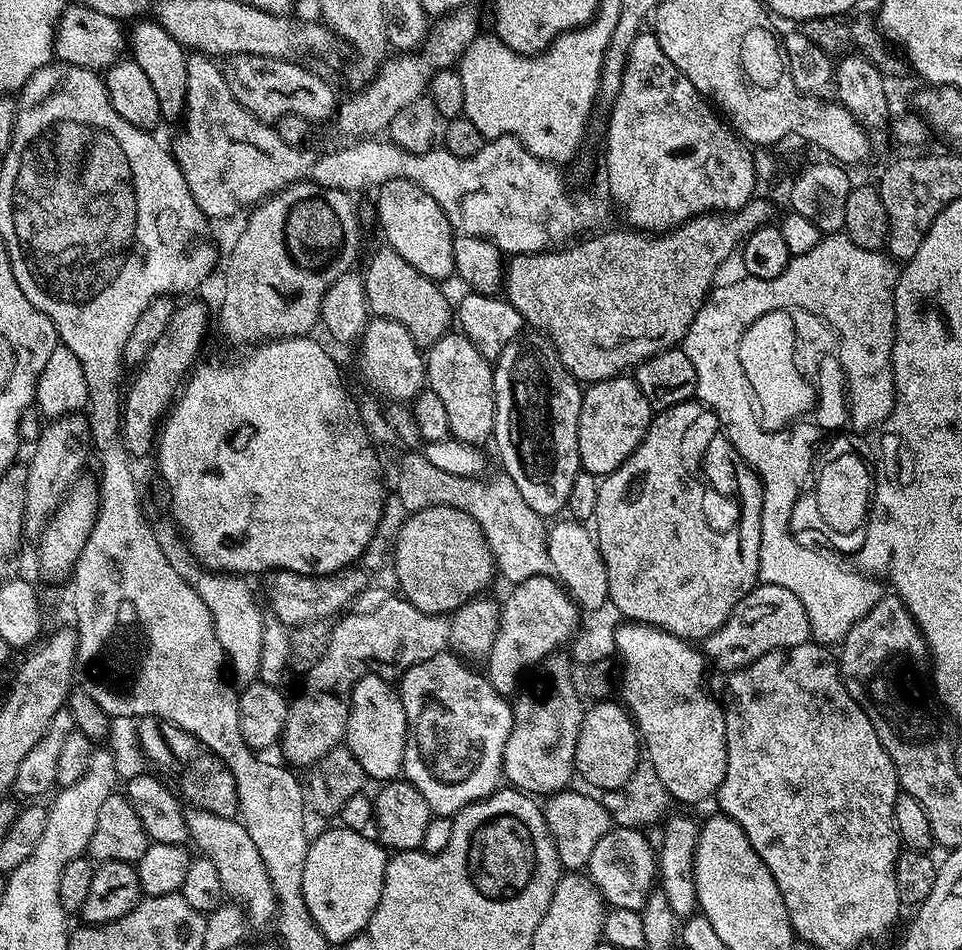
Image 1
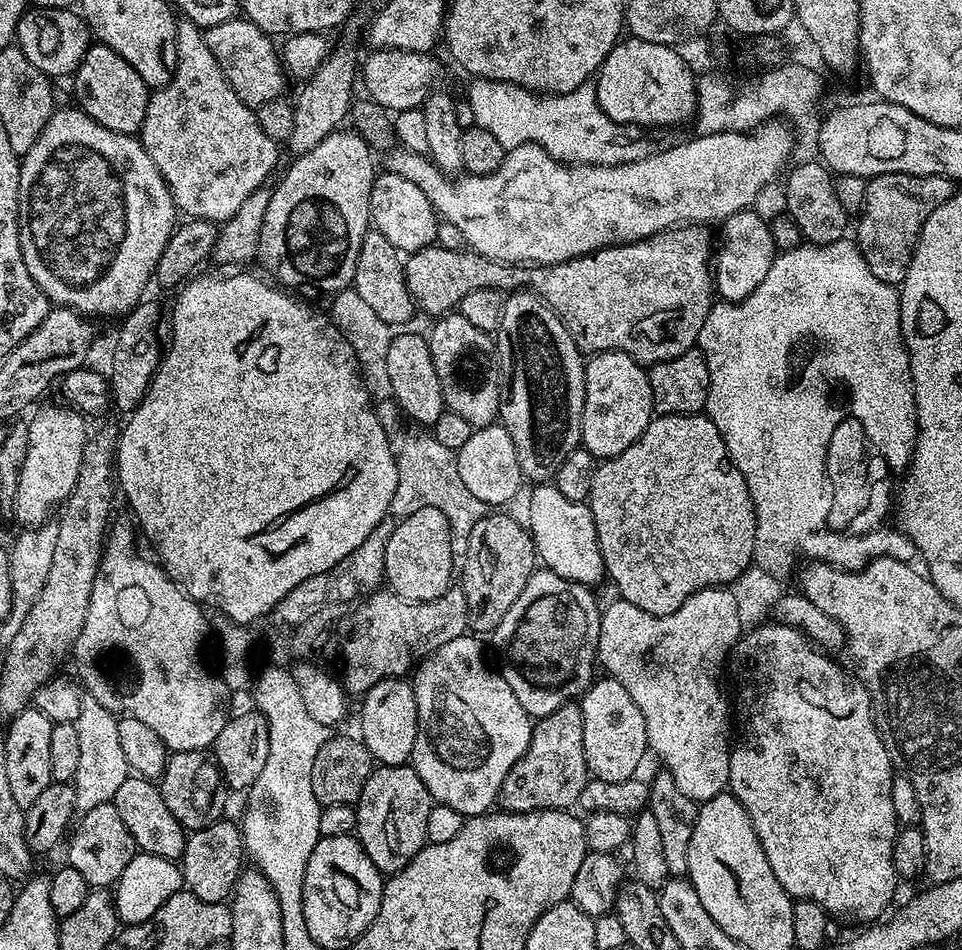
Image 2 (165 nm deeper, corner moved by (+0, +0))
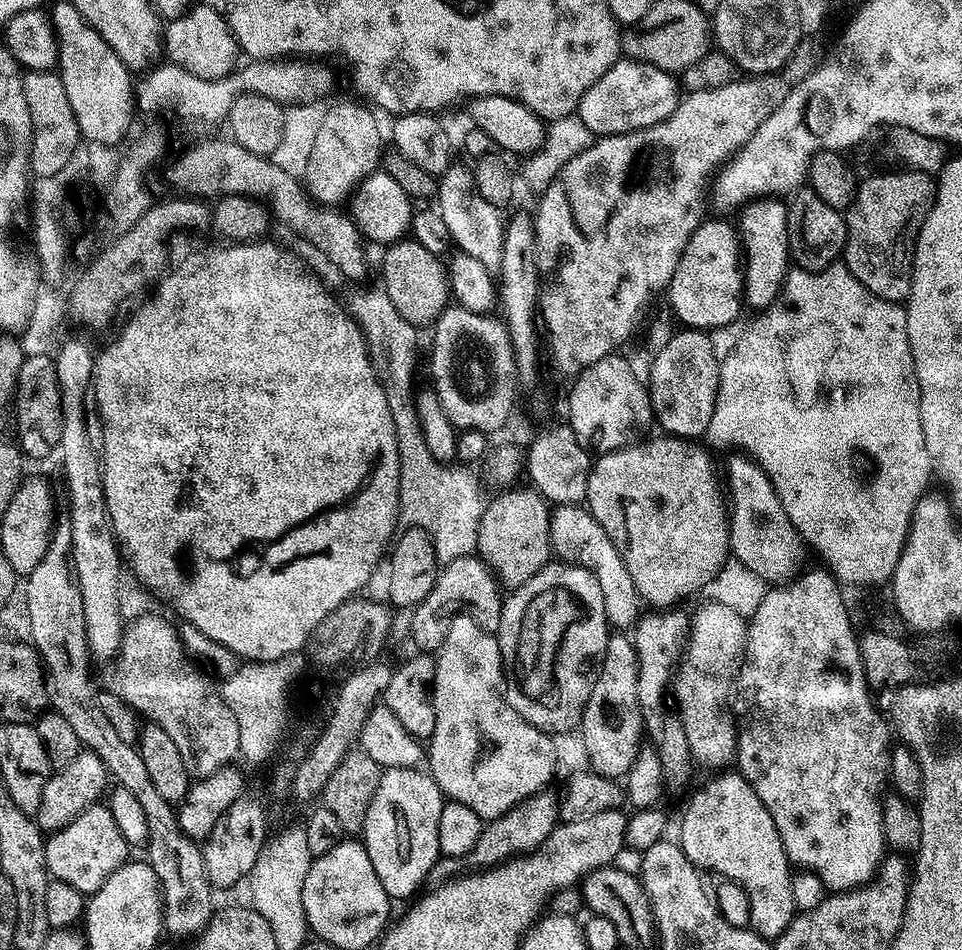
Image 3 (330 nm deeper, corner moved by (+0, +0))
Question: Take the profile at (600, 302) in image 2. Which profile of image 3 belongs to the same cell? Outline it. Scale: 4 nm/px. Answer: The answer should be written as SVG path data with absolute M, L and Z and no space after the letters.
M405 238L389 244L384 252L384 284L382 290L394 302L394 310L406 318L418 330L435 325L436 319L450 304L448 270L439 255L418 243L413 238Z

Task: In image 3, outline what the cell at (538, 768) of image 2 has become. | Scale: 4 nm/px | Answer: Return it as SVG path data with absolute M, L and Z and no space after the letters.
M550 791L535 792L532 796L515 804L510 810L506 810L506 814L487 821L482 834L478 834L478 842L474 842L474 850L470 850L463 859L441 858L437 860L434 867L428 871L428 880L443 882L463 873L465 869L483 870L490 868L494 864L503 863L504 860L515 854L526 854L537 848L556 829L560 820L560 796Z

